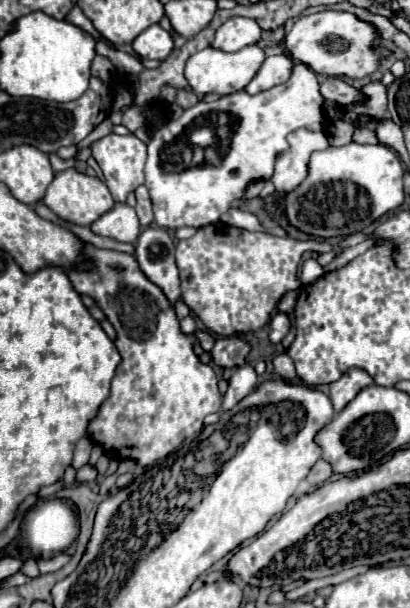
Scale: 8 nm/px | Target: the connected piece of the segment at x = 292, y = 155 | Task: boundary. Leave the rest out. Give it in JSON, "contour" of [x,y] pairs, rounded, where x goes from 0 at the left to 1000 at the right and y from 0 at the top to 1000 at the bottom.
{"contour":[[[717,214],[702,220],[702,237],[707,243],[683,253],[673,263],[673,276],[663,286],[663,299],[678,316],[702,316],[722,309],[741,293],[746,293],[746,273],[751,260],[766,247],[795,247],[800,230],[795,220],[780,217],[756,217],[756,214]]]}

